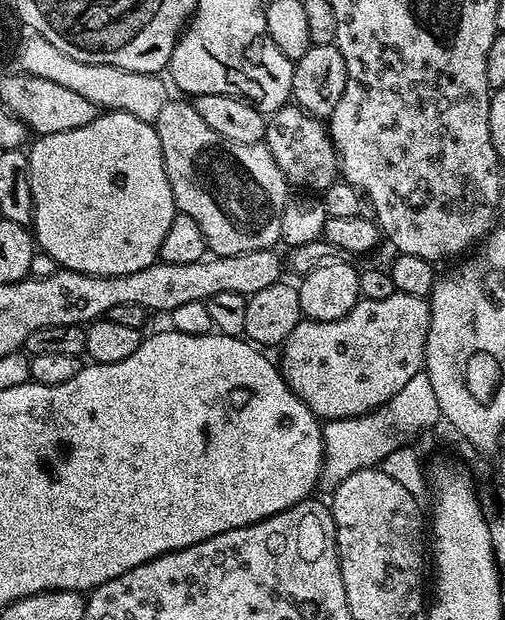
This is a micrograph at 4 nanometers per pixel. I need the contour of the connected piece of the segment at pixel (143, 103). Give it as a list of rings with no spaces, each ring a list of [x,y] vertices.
[[[30,33],[27,36],[18,47],[19,72],[44,77],[44,81],[56,81],[56,85],[65,85],[67,89],[73,89],[75,93],[80,93],[80,97],[92,101],[106,111],[132,113],[145,123],[153,123],[160,117],[160,109],[164,109],[168,101],[168,94],[166,95],[168,83],[161,74],[145,75],[120,69],[116,65],[96,65],[76,61],[76,57],[60,53],[60,49],[56,49],[56,45],[52,45],[52,41],[48,41],[43,35]]]

